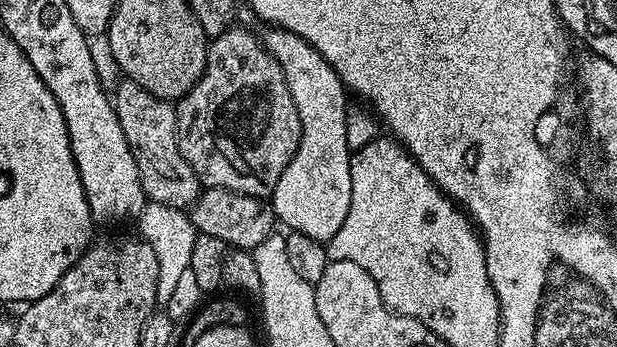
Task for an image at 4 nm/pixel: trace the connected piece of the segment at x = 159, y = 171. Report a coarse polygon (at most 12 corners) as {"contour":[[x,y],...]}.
{"contour":[[123,78],[113,91],[143,193],[190,209],[175,104]]}

